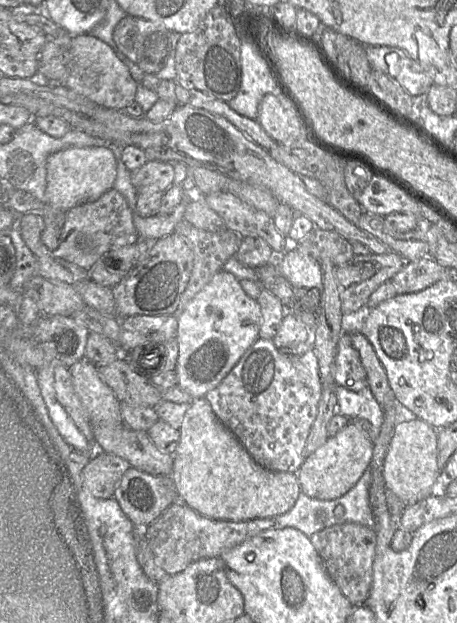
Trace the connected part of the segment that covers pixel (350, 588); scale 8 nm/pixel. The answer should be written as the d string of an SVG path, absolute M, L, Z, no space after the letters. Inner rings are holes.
M357 523L333 525L310 537L328 575L353 606L364 604L373 580L373 562L376 547L374 528Z

